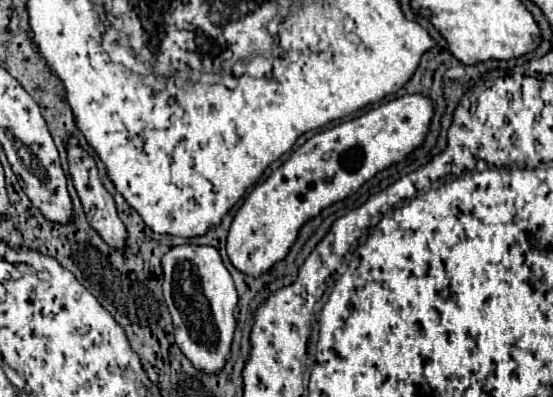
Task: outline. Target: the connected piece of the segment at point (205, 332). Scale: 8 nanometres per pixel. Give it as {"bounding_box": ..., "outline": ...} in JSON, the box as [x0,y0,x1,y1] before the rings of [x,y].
{"bounding_box":[162,245,238,373],"outline":[[[176,245],[162,257],[164,301],[174,321],[174,337],[192,365],[204,373],[216,373],[224,367],[236,321],[232,317],[238,305],[232,275],[222,263],[216,247],[210,245]]]}

